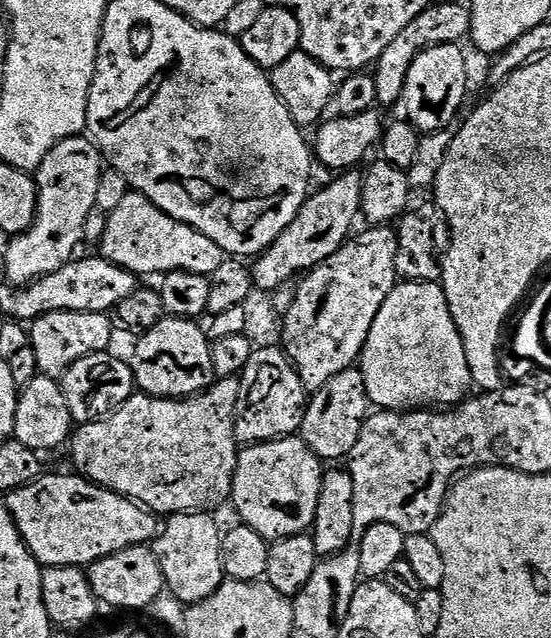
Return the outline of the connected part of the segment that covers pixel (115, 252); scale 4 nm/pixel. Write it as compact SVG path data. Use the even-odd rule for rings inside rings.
M126 191L126 196L113 208L105 224L105 241L101 248L104 259L110 264L126 268L138 277L187 272L191 275L212 277L221 264L226 263L227 254L211 238L196 232L191 226L179 222L159 210L146 196Z

